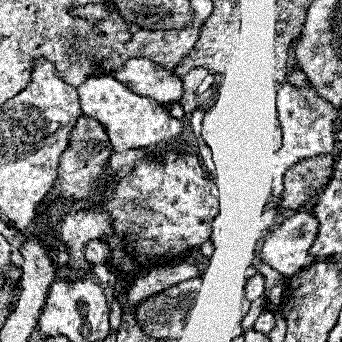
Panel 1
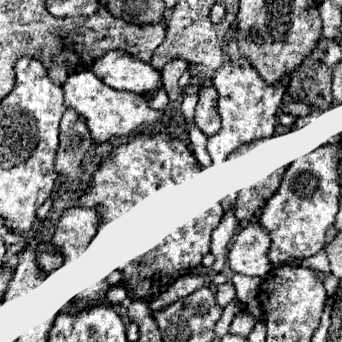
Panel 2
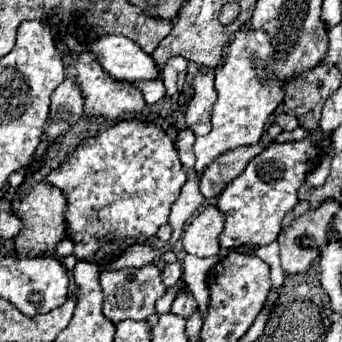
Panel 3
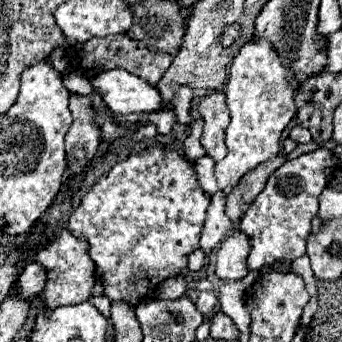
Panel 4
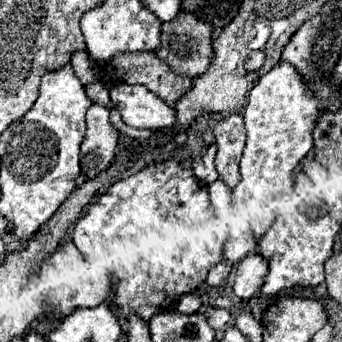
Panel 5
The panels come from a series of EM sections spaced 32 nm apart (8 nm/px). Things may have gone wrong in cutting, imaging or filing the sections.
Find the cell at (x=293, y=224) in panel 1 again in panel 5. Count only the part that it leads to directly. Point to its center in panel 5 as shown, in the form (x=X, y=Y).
(x=250, y=276)

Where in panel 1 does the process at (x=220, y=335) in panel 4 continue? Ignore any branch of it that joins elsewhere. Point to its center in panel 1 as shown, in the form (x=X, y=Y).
(x=266, y=324)

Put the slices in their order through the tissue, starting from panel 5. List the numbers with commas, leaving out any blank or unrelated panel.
5, 4, 3, 2, 1

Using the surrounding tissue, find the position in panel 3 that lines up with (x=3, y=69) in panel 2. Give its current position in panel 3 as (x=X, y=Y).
(x=8, y=30)

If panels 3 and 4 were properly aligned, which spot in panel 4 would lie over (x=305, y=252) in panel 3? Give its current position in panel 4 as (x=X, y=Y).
(x=336, y=260)

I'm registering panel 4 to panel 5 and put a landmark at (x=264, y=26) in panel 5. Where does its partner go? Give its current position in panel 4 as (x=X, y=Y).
(x=237, y=0)

